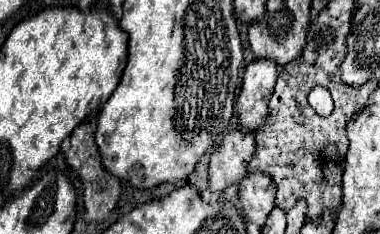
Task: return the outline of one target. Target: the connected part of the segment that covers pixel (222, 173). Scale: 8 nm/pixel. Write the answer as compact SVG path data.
M239 128L225 132L221 144L209 160L209 190L215 196L221 196L221 190L235 182L241 182L241 178L247 174L247 164L253 154L253 132L245 132Z

